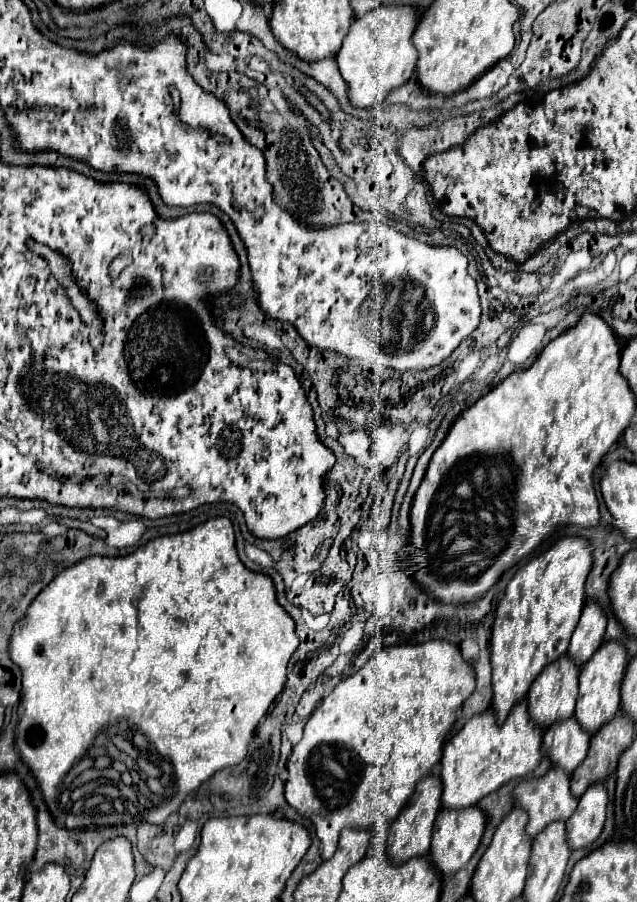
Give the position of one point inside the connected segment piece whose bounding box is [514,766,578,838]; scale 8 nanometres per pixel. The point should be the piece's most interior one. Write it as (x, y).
(547, 799)

